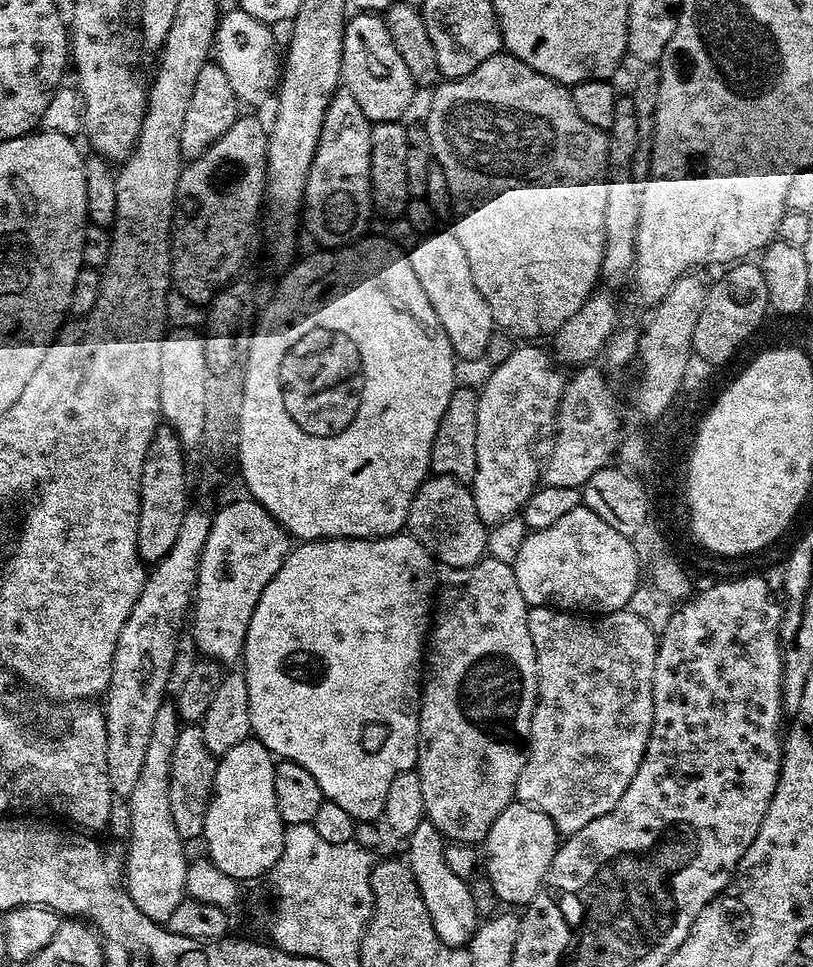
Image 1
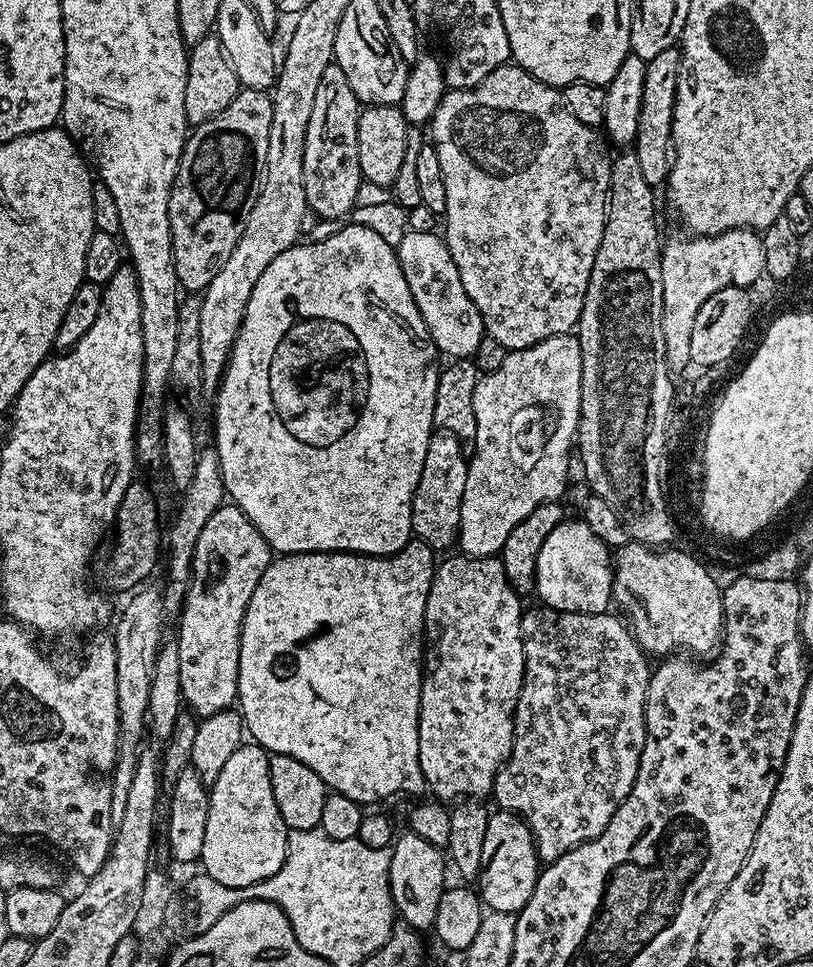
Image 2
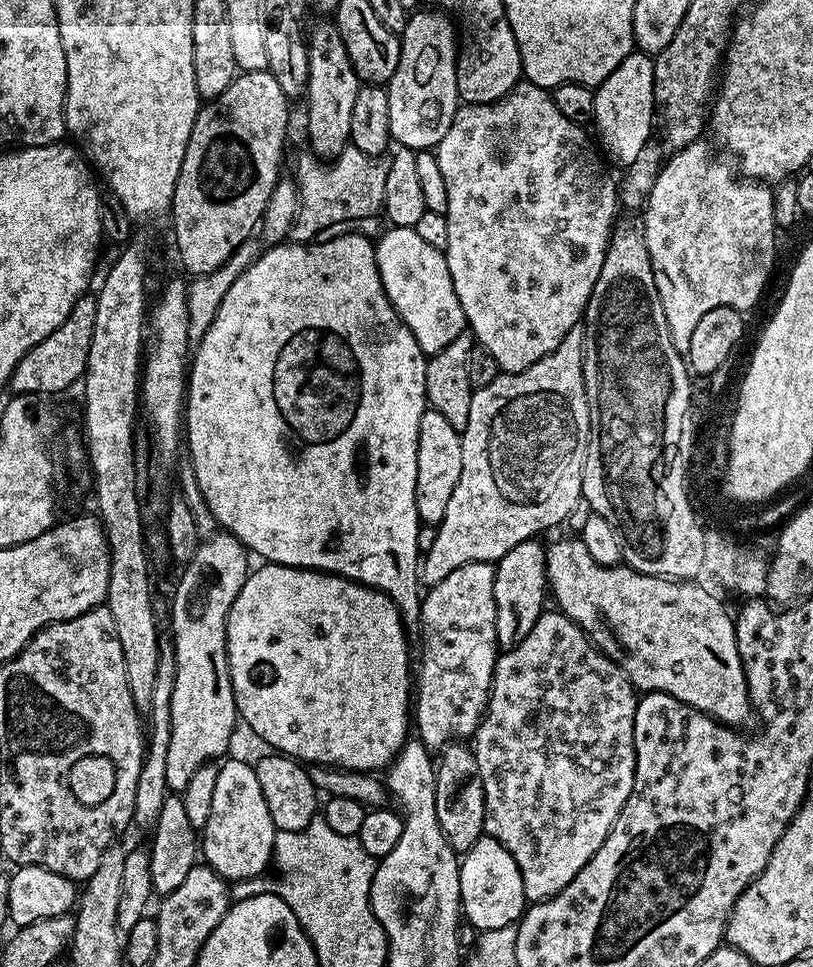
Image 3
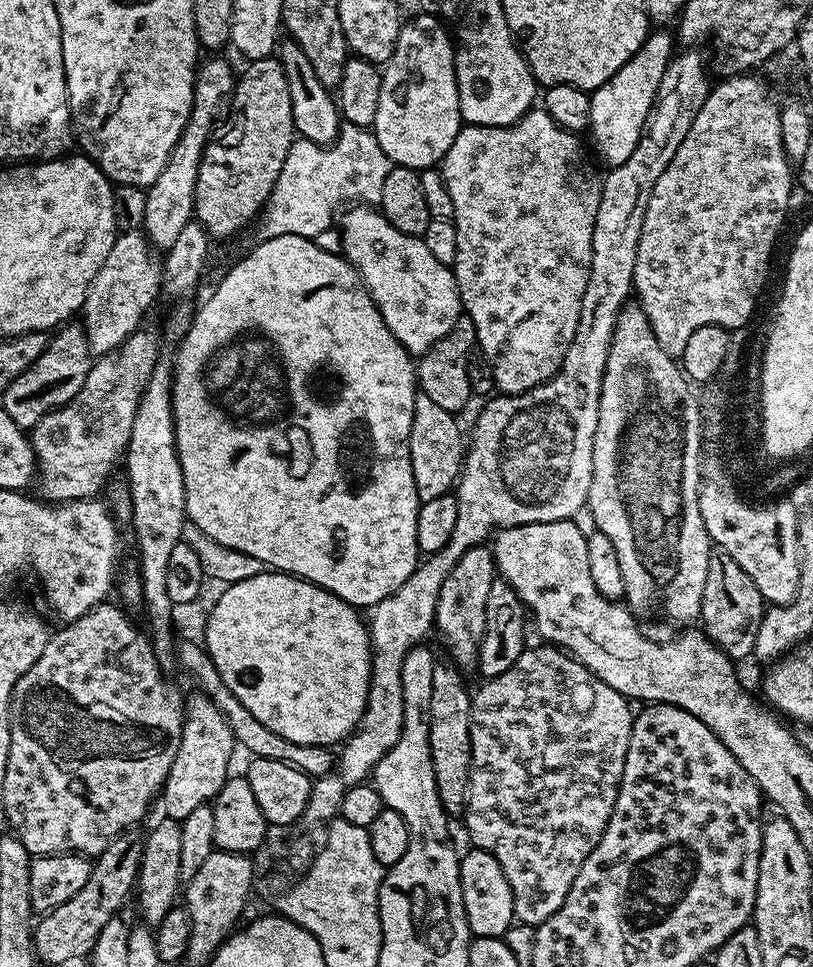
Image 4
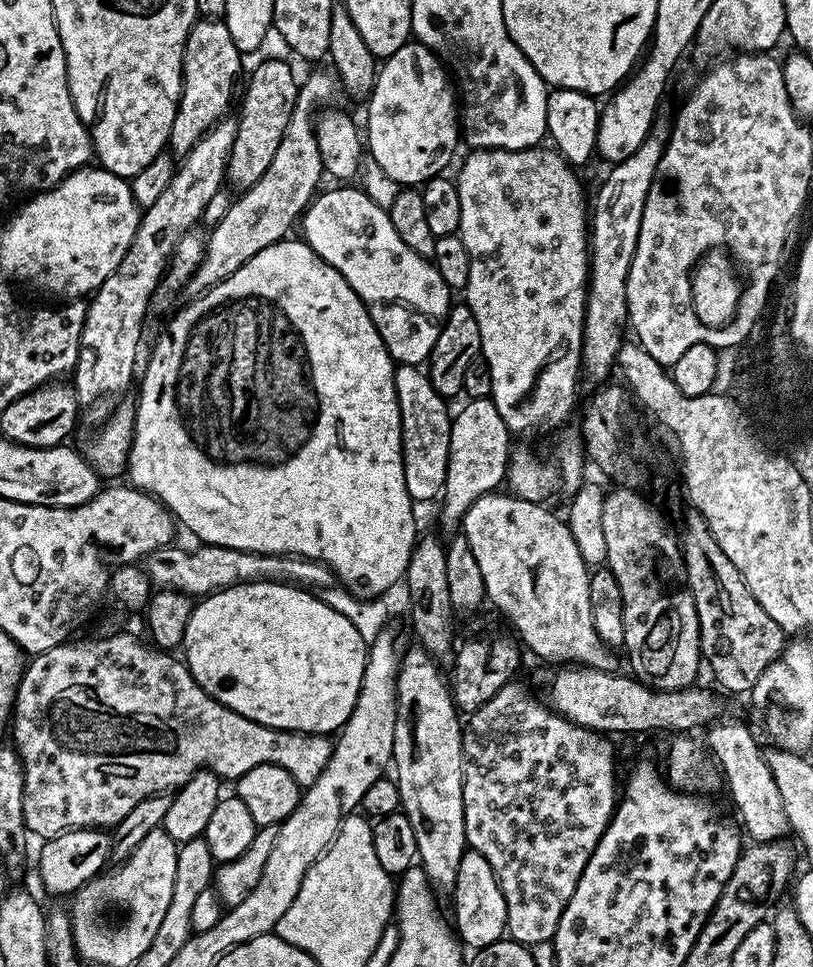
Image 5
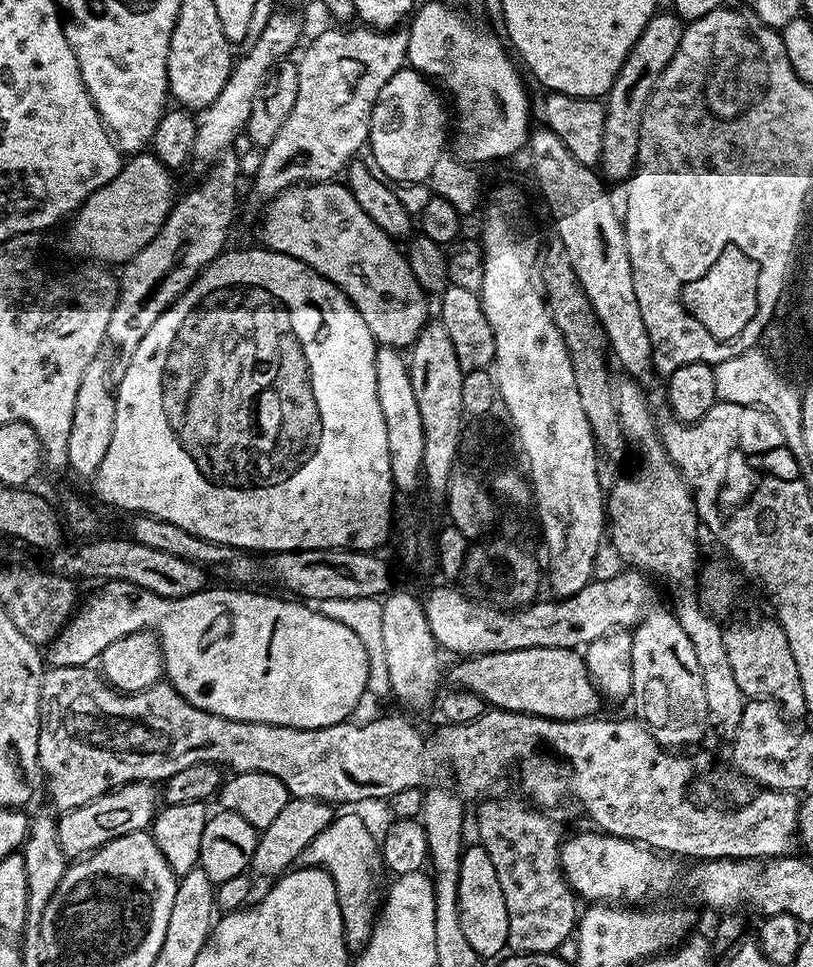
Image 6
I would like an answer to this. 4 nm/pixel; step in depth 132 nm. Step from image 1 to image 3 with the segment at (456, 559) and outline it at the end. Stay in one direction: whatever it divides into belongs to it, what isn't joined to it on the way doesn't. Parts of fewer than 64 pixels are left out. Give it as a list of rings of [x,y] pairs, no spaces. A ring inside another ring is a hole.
[[[426,410],[418,434],[418,482],[414,502],[418,506],[421,525],[438,526],[446,518],[446,506],[456,492],[458,477],[462,475],[462,442],[458,430],[442,418],[442,414]]]

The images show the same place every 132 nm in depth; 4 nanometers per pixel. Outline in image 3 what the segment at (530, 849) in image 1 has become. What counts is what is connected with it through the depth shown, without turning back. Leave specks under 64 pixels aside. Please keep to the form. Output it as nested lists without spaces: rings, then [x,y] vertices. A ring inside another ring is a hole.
[[[482,835],[460,860],[460,907],[465,921],[477,933],[498,930],[498,926],[516,924],[526,907],[522,890],[522,874],[514,854],[494,838]]]

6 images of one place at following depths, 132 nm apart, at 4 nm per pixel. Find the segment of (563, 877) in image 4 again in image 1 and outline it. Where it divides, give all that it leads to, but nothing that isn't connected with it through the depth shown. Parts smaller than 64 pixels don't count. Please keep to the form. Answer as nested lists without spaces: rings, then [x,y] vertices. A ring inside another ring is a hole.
[[[532,606],[528,610],[528,625],[538,666],[538,694],[515,799],[542,810],[554,822],[557,833],[569,837],[582,830],[582,826],[590,826],[594,818],[610,814],[622,794],[626,794],[634,774],[638,774],[654,722],[654,658],[658,635],[629,610],[591,616]]]

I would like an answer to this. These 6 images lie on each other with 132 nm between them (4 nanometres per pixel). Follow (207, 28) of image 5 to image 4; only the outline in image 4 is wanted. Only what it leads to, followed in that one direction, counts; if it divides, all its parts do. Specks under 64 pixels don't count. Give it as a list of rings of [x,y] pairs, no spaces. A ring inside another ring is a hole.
[[[216,54],[208,58],[212,60],[199,61],[190,118],[178,142],[174,142],[174,150],[170,150],[170,158],[166,158],[166,166],[162,166],[162,174],[158,174],[158,178],[154,178],[154,182],[146,189],[146,218],[142,231],[157,250],[167,250],[173,246],[186,224],[194,220],[198,166],[202,162],[208,139],[232,107],[232,95],[238,79],[237,69],[232,69],[222,57]]]

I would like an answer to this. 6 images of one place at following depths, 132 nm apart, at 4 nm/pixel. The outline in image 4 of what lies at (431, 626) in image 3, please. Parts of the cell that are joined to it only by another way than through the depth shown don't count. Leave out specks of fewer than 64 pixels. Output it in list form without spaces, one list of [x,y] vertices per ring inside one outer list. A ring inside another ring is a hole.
[[[481,546],[466,550],[462,558],[446,574],[440,587],[436,603],[435,631],[440,631],[444,644],[448,647],[451,663],[461,670],[475,669],[480,662],[480,647],[486,630],[486,597],[490,586],[498,579],[496,559],[492,557],[491,547]]]

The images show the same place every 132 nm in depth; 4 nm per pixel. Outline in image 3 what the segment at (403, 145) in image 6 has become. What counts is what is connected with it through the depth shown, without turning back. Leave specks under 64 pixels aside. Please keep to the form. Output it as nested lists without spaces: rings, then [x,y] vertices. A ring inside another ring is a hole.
[[[429,8],[421,10],[409,15],[400,33],[398,68],[386,87],[393,141],[416,151],[427,151],[440,144],[460,107],[456,68],[458,44],[455,25],[445,13]]]

